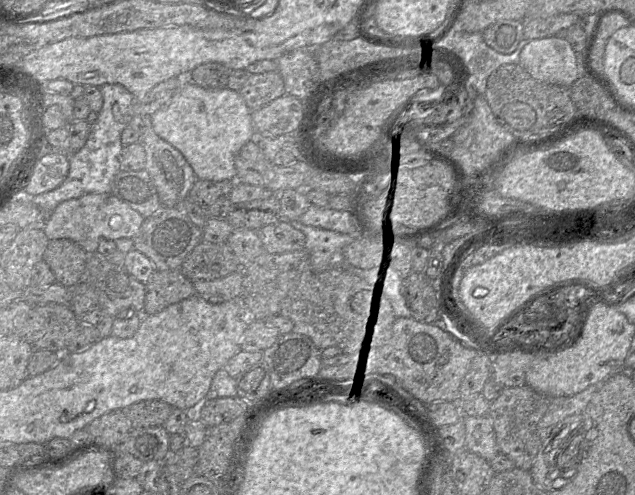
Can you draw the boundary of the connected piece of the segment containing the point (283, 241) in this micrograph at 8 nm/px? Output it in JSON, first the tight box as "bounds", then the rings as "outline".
{"bounds":[259,220,306,254],"outline":[[[290,220],[266,225],[259,230],[264,249],[268,253],[282,254],[305,248],[306,236],[293,227]]]}

